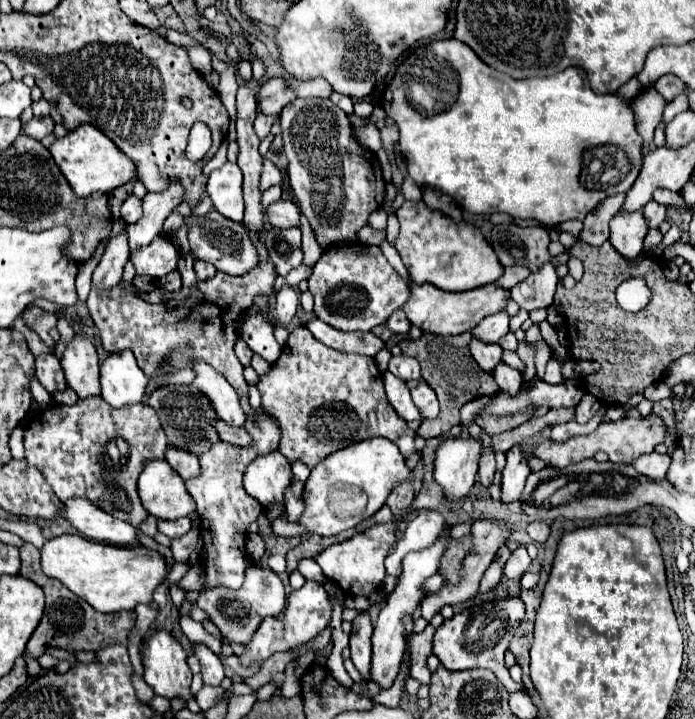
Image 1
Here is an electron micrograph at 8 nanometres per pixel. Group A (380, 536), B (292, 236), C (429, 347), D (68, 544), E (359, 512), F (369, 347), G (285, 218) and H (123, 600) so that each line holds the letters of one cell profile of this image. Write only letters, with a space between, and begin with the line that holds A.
A
B
C
D H
E
F
G

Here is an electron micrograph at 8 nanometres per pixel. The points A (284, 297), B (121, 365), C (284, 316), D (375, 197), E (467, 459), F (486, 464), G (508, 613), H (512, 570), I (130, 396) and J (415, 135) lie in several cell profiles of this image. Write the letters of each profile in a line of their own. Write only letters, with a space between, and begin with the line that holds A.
A C
B I
D
E
F
G
H
J

